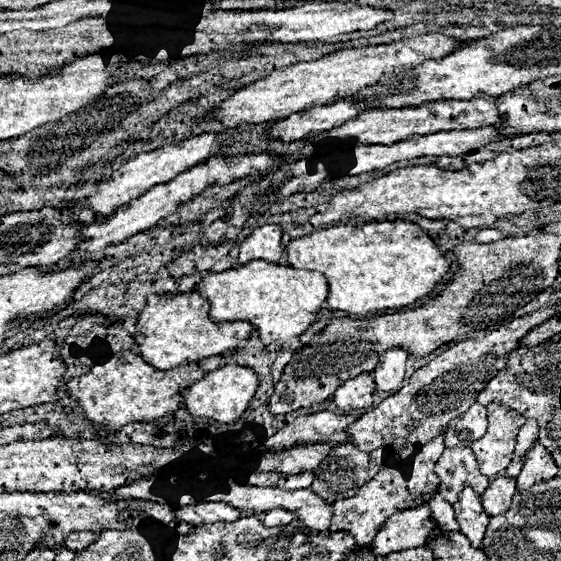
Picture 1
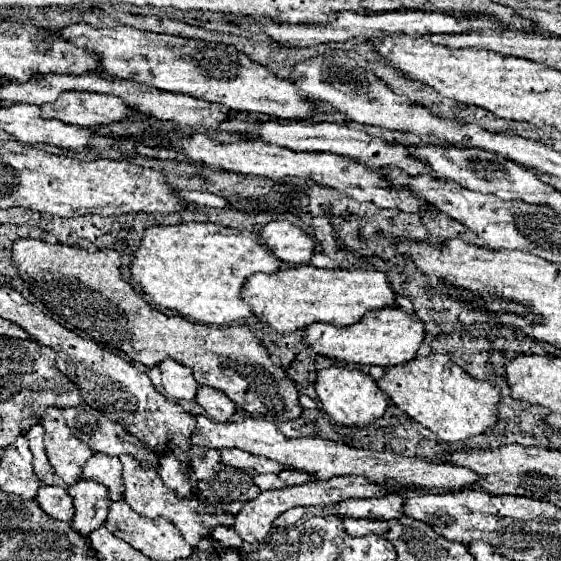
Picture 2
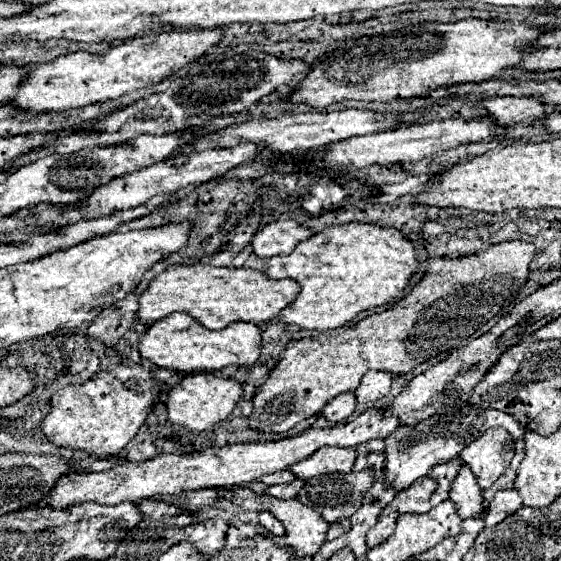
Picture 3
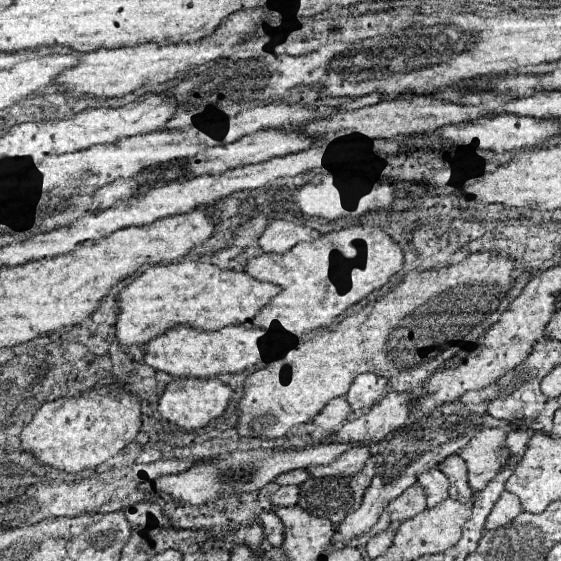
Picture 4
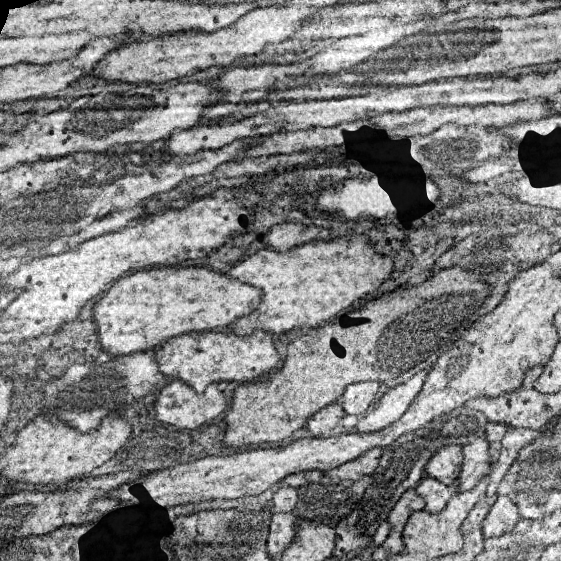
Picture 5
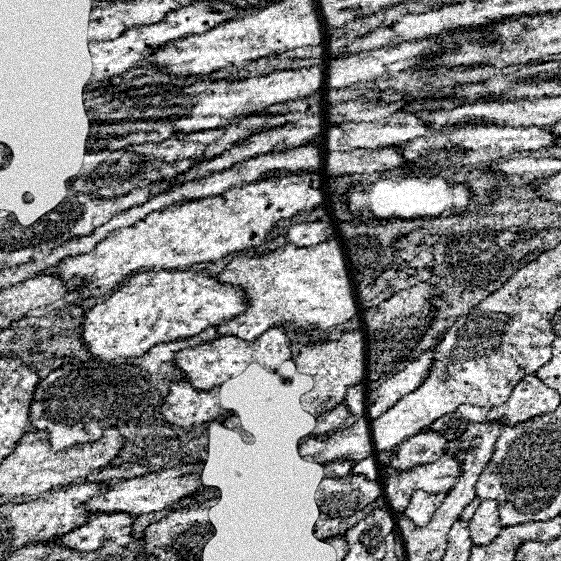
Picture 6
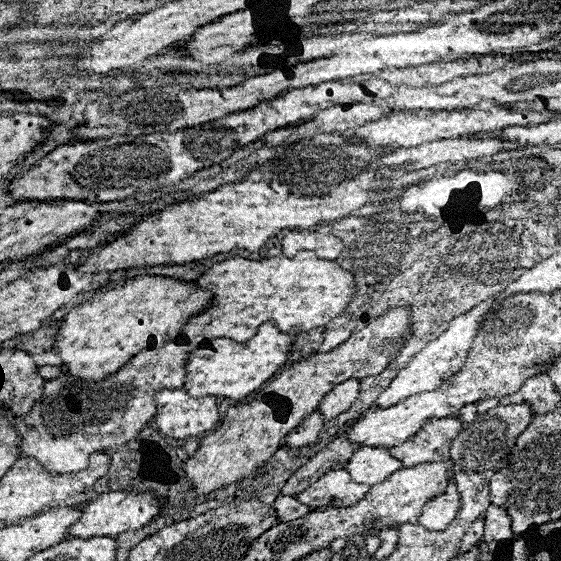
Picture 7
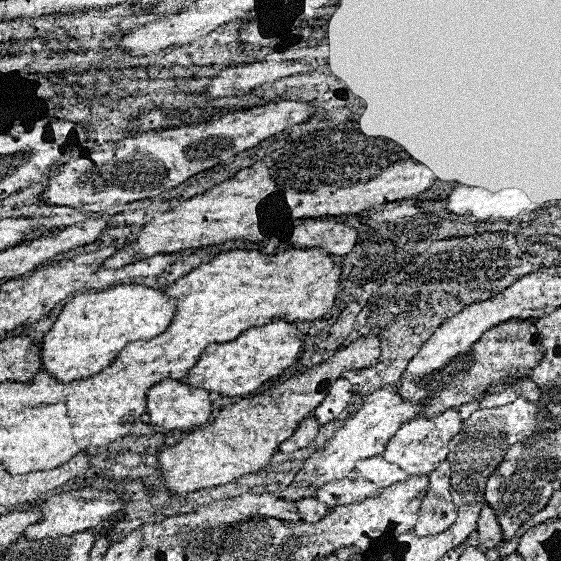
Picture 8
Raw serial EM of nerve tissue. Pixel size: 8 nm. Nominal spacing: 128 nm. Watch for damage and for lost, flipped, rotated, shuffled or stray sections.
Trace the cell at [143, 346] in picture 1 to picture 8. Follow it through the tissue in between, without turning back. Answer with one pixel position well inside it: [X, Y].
[238, 369]

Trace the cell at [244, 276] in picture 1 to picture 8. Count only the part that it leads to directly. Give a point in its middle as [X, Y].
[94, 327]

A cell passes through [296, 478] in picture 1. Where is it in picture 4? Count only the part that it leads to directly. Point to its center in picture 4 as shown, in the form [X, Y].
[286, 496]

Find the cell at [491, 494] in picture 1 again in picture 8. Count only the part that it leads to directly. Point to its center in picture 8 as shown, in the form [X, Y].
[489, 530]

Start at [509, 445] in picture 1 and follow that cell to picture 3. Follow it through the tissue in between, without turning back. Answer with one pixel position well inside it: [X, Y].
[489, 457]

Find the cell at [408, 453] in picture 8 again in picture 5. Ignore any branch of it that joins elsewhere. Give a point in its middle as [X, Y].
[446, 465]

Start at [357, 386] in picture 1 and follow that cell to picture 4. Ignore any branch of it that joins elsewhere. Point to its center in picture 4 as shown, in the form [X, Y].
[337, 411]

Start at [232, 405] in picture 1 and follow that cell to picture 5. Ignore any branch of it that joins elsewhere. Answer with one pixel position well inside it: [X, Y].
[178, 406]

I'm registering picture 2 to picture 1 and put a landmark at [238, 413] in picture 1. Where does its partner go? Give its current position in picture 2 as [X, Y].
[327, 409]

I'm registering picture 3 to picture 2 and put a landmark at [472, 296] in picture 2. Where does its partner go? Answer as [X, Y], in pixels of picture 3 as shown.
[88, 296]

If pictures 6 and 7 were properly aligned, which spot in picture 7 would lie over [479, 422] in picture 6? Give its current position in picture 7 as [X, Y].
[497, 419]

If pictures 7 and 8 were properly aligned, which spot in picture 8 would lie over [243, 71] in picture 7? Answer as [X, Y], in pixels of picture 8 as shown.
[249, 74]

